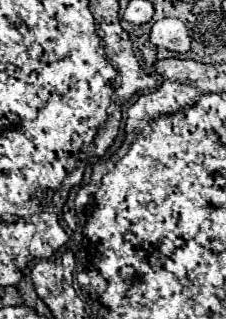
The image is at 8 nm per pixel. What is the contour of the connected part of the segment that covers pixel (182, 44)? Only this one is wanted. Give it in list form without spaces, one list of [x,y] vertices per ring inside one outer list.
[[[160,19],[150,29],[150,41],[172,53],[184,55],[190,51],[190,35],[180,19]]]

